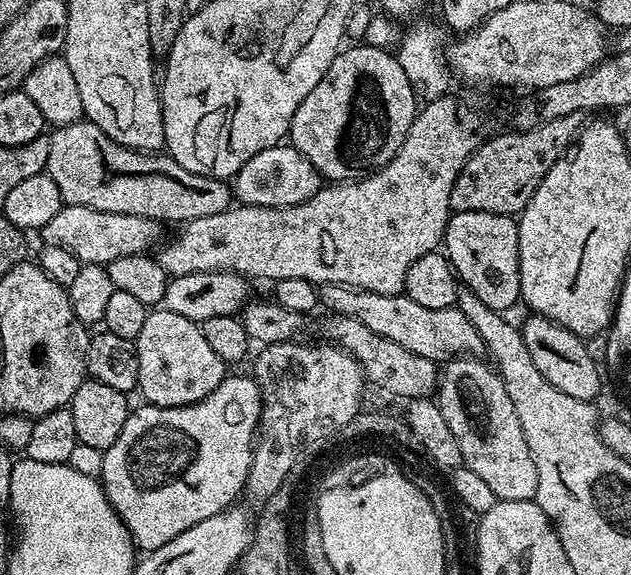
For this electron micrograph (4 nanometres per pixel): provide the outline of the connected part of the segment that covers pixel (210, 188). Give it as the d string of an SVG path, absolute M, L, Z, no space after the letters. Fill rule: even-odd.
M72 122L56 127L52 133L48 135L51 149L44 173L55 180L66 206L123 212L127 216L154 218L162 224L184 224L203 216L218 215L232 205L232 189L224 179L187 172L165 152L127 148L111 140L94 122Z

